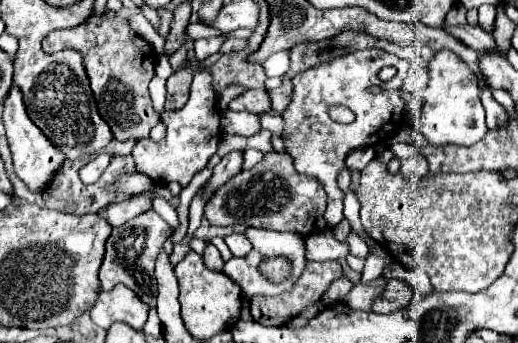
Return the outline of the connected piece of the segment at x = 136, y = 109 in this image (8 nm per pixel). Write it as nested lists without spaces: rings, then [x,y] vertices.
[[[88,18],[84,24],[66,30],[54,30],[42,42],[46,54],[58,50],[78,50],[82,54],[82,64],[90,78],[90,86],[100,110],[100,116],[110,126],[116,140],[126,138],[142,138],[148,136],[150,130],[158,124],[158,114],[152,108],[152,100],[148,94],[148,82],[154,76],[156,66],[156,52],[152,46],[138,36],[138,48],[130,50],[130,42],[134,40],[134,32],[130,30],[124,18]]]

